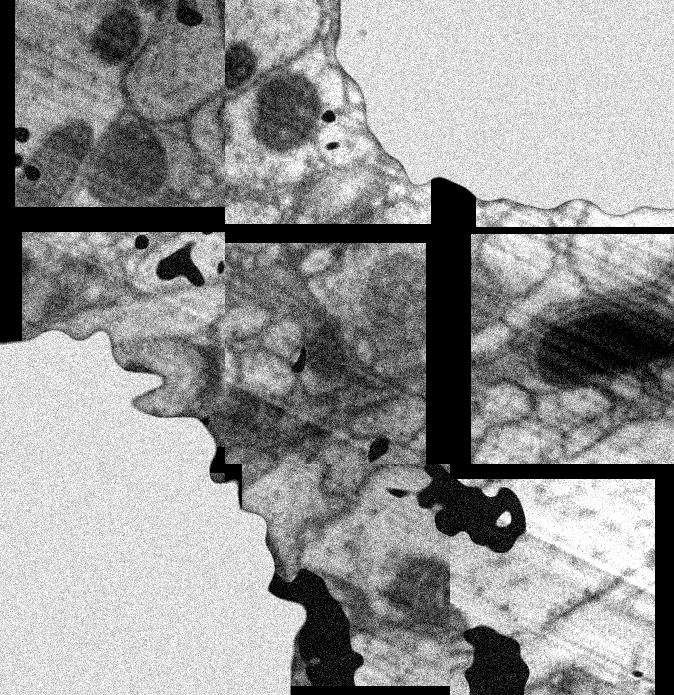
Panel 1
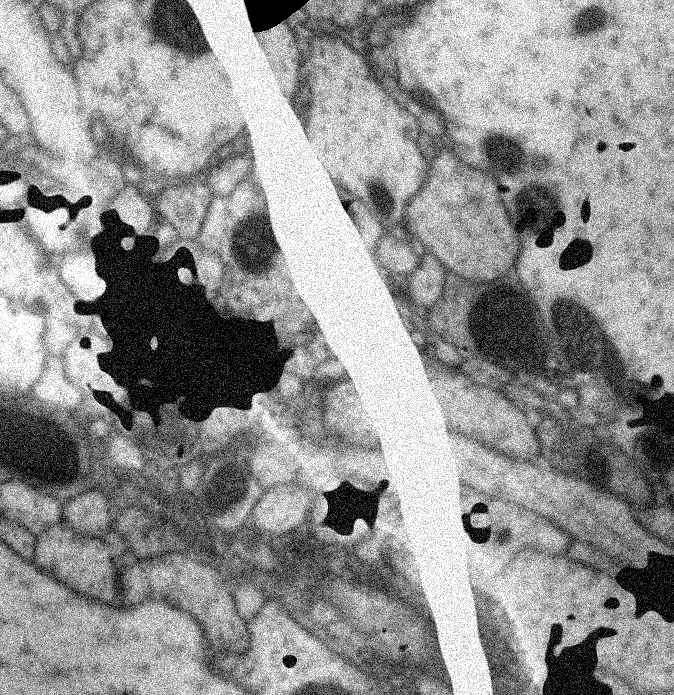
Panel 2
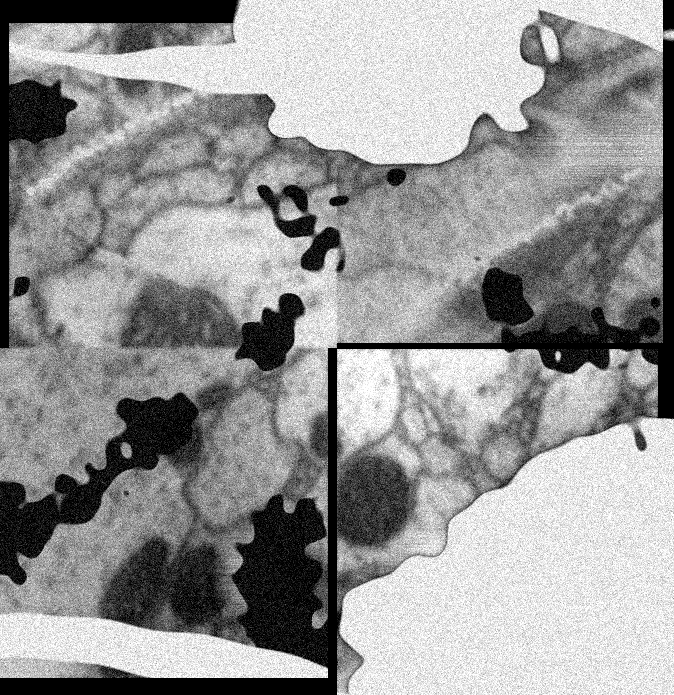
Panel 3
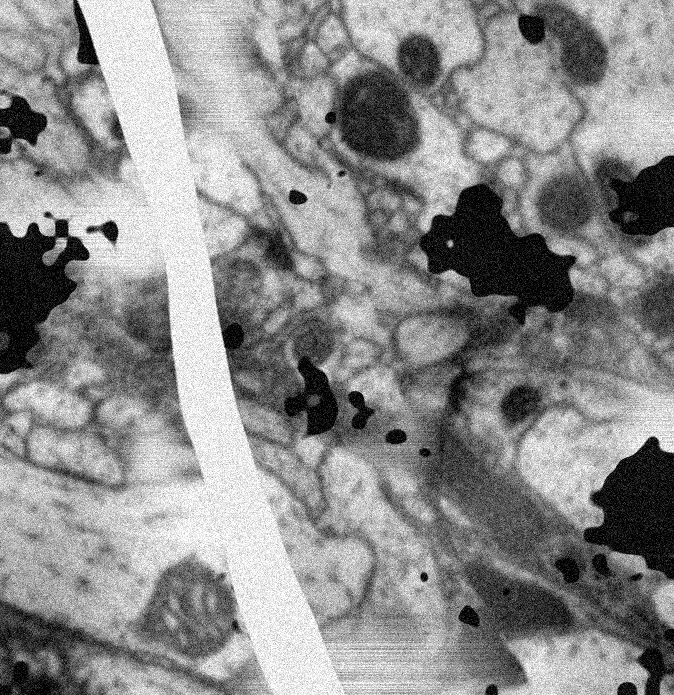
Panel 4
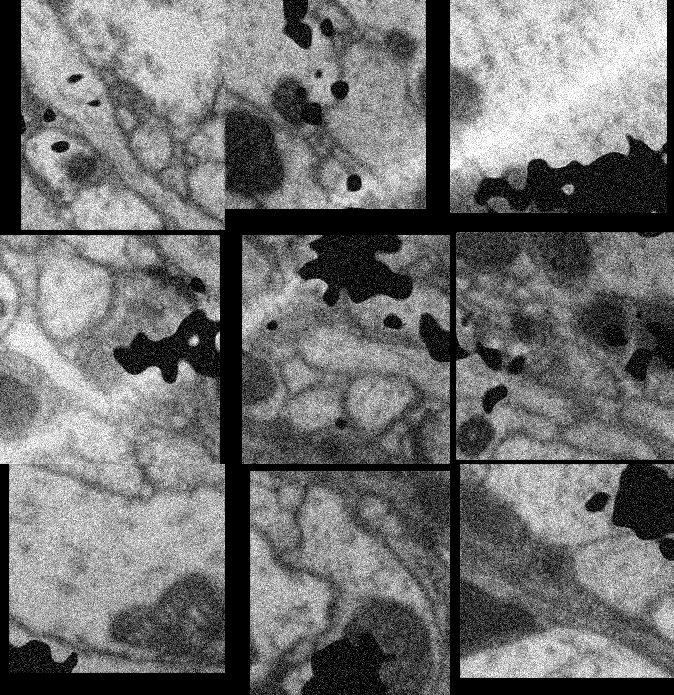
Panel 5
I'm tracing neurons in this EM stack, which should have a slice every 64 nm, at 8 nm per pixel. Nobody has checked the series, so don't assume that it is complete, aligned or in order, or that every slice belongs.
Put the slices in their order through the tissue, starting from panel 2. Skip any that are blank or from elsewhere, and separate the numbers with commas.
2, 1, 5, 3, 4

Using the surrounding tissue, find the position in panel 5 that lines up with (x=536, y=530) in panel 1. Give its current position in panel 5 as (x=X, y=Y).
(x=31, y=531)

